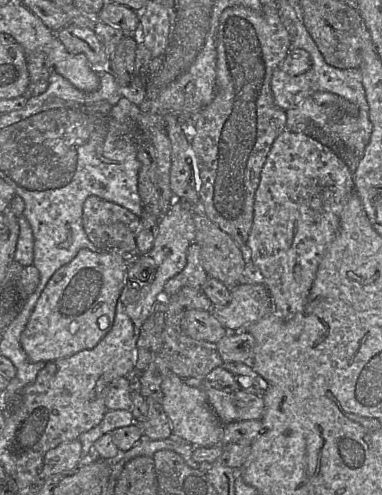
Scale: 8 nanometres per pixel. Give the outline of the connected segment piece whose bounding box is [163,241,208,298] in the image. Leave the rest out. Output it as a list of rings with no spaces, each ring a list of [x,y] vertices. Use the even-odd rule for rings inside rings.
[[[194,241],[188,248],[185,268],[166,282],[163,297],[170,298],[184,287],[202,289],[207,279],[200,260],[200,246]]]

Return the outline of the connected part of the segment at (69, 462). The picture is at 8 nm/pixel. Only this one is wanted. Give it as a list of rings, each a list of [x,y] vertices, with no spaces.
[[[78,439],[61,443],[45,454],[41,479],[70,471],[85,460],[82,444]]]

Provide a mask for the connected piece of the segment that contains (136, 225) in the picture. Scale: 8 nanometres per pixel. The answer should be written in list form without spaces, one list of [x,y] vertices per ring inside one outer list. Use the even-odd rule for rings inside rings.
[[[89,196],[83,206],[83,228],[89,240],[100,252],[118,255],[127,262],[139,255],[136,237],[140,229],[140,216],[114,202]]]

